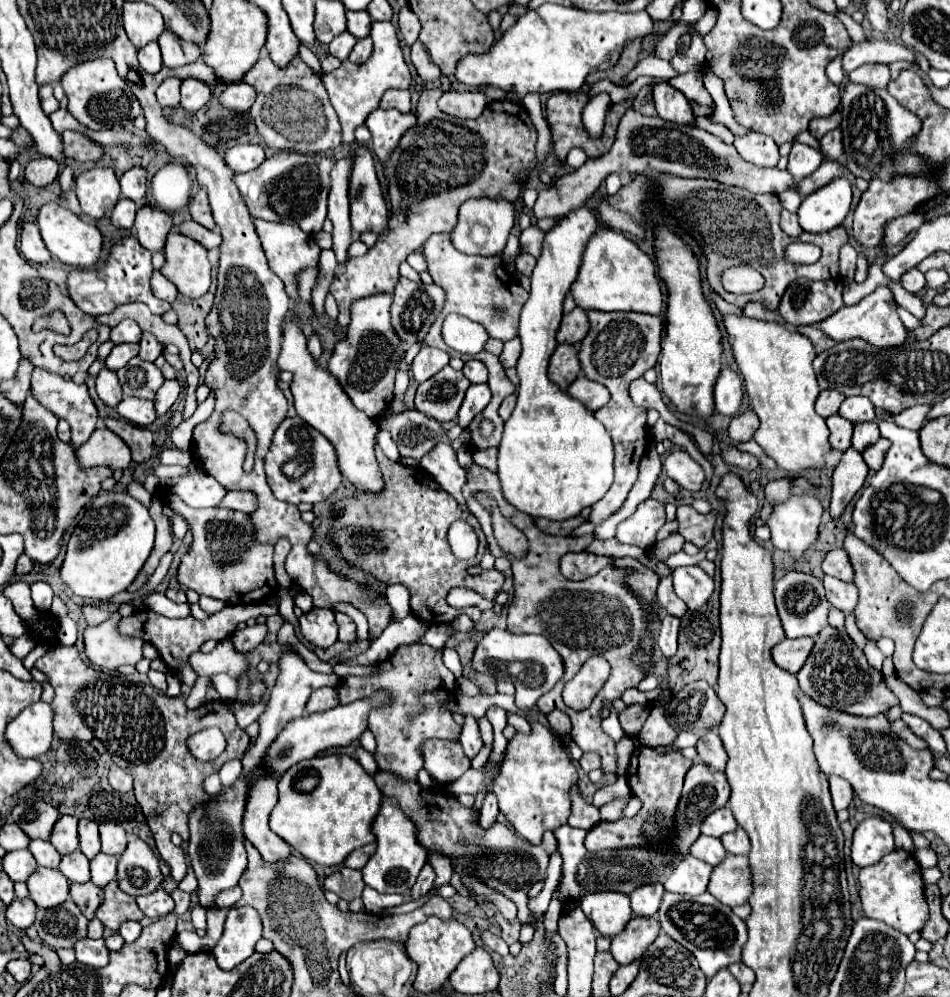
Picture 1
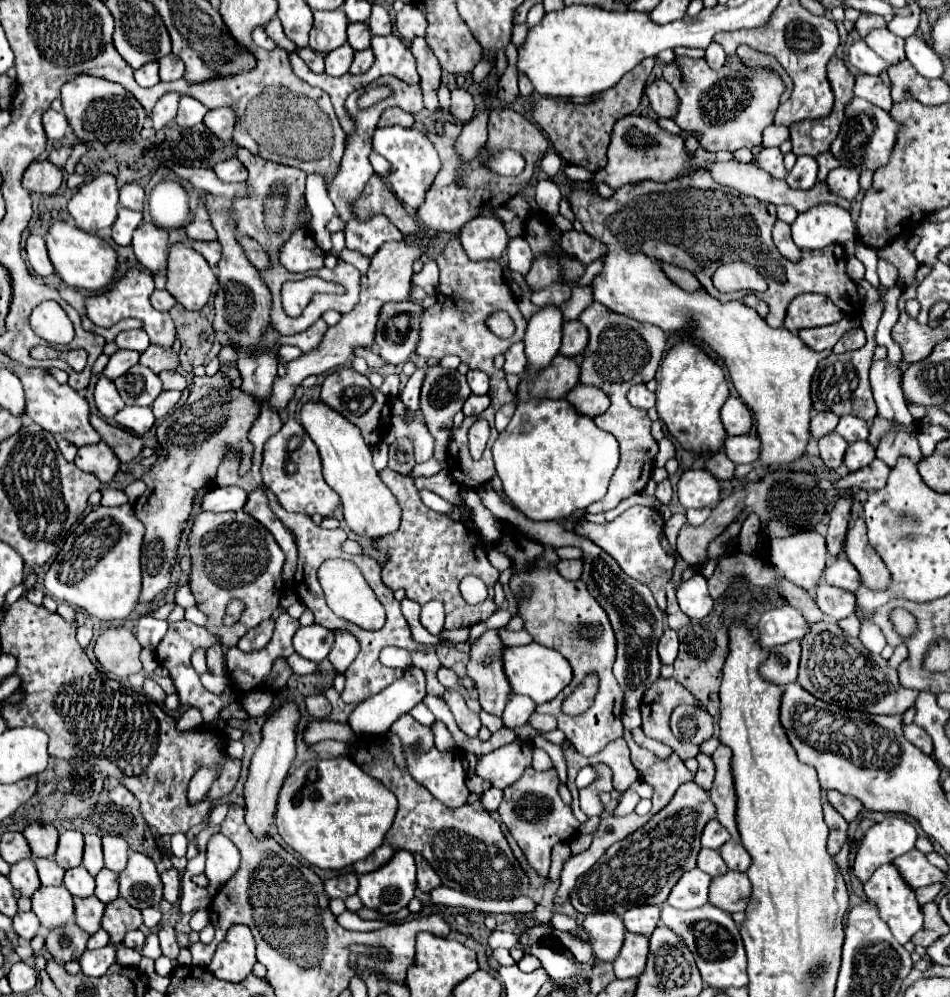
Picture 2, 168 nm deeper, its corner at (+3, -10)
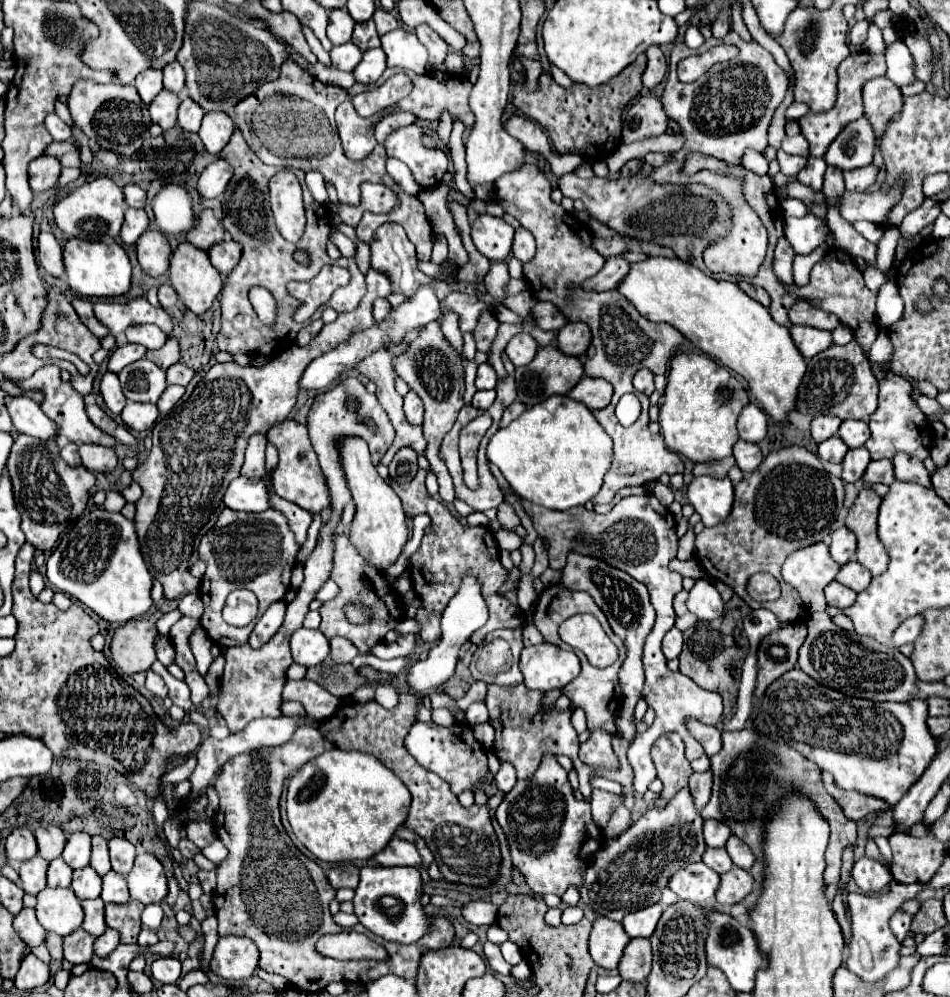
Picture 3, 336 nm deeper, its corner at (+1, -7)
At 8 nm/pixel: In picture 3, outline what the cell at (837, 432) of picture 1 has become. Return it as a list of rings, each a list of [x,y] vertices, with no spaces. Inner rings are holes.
[[[830,437],[818,445],[820,459],[830,461],[830,463],[840,463],[844,459],[846,451],[848,451],[848,447],[846,447],[846,443],[842,443],[840,437]]]

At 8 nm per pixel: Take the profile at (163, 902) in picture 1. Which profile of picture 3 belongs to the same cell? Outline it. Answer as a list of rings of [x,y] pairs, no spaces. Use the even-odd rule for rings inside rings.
[[[146,905],[146,909],[142,911],[142,925],[156,931],[156,929],[160,929],[160,921],[162,921],[162,907]]]

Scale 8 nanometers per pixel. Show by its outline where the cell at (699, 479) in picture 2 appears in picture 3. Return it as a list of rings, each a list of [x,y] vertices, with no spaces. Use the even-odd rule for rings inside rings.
[[[696,477],[688,485],[688,499],[700,513],[704,527],[714,527],[730,515],[734,503],[734,487],[728,477],[726,479]]]

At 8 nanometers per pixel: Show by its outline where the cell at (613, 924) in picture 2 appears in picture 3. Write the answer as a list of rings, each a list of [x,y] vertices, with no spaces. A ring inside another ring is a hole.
[[[598,917],[594,921],[594,927],[590,933],[588,949],[590,949],[594,963],[600,965],[602,969],[610,971],[610,969],[618,967],[622,951],[628,941],[630,941],[630,937],[622,931],[620,923]]]

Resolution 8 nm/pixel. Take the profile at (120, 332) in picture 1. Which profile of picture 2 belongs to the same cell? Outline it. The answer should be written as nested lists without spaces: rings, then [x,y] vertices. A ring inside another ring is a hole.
[[[128,330],[128,332],[120,332],[116,336],[116,346],[126,348],[126,350],[144,352],[150,346],[150,340],[144,330]]]

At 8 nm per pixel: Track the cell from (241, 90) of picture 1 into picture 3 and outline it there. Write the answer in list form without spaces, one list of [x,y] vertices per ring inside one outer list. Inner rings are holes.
[[[220,111],[204,115],[202,127],[200,127],[200,139],[208,153],[218,155],[224,145],[230,141],[230,135],[234,131],[234,123],[230,115],[222,115]]]

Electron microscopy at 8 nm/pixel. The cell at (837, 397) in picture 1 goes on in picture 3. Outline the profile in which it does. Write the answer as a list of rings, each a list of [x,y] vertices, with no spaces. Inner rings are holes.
[[[822,415],[822,417],[816,417],[812,419],[812,427],[810,427],[810,433],[812,433],[812,439],[816,443],[822,443],[830,437],[834,437],[838,433],[838,427],[840,427],[842,419],[834,419],[830,415]]]

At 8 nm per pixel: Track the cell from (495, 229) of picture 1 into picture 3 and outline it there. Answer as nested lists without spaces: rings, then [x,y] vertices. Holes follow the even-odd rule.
[[[480,215],[472,223],[472,241],[476,249],[492,261],[502,261],[510,255],[514,229],[498,217]]]

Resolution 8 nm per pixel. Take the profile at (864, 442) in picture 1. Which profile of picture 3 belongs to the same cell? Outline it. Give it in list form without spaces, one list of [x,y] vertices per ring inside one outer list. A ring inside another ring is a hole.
[[[866,447],[848,449],[846,457],[842,459],[842,481],[856,483],[858,479],[862,479],[868,463],[870,463],[870,455],[868,455]]]

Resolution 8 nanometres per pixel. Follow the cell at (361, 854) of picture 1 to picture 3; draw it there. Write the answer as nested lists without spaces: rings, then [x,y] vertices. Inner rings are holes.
[[[394,837],[384,851],[374,855],[374,861],[380,865],[408,865],[408,867],[420,867],[422,857],[414,843],[404,841],[400,837]]]

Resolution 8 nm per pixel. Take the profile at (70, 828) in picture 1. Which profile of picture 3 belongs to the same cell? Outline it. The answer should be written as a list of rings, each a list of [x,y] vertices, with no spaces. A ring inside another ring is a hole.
[[[72,833],[64,847],[62,859],[72,869],[82,869],[90,863],[90,835],[88,833]]]

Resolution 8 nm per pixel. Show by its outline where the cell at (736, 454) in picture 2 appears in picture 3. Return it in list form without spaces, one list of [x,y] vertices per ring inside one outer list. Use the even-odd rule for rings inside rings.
[[[738,441],[734,445],[734,459],[736,459],[736,465],[744,473],[750,473],[750,471],[754,471],[762,463],[764,455],[762,455],[762,451],[760,451],[758,445],[746,443],[746,441]]]

